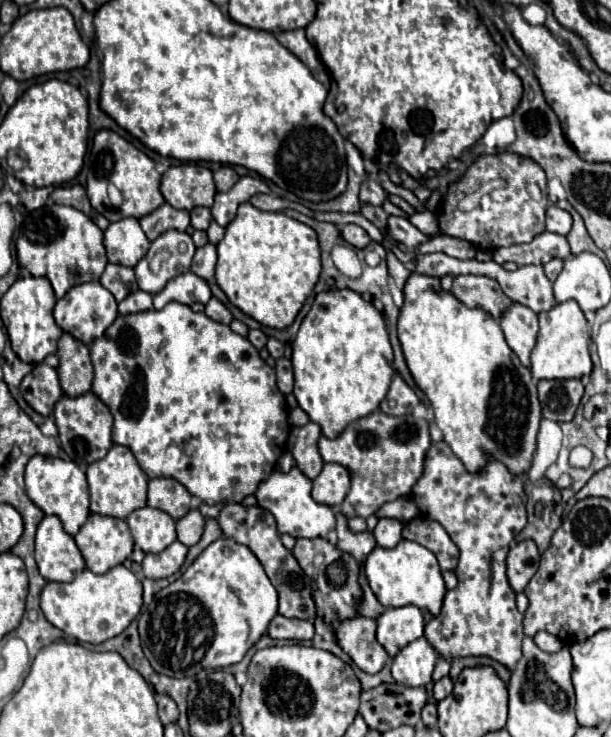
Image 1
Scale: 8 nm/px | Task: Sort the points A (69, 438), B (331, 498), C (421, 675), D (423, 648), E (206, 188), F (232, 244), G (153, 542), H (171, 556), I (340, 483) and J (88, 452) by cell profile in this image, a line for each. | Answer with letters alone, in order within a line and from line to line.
A J
B I
C D
E
F
G
H

